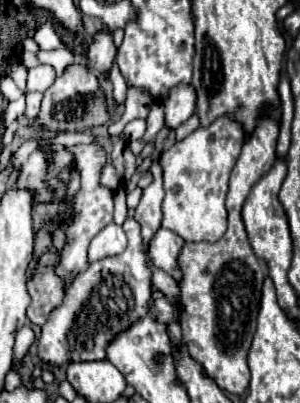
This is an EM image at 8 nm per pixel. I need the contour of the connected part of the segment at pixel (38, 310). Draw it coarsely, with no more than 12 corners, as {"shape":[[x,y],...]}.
{"shape":[[55,254],[41,258],[27,318],[37,326],[63,302],[63,282],[51,268]]}

